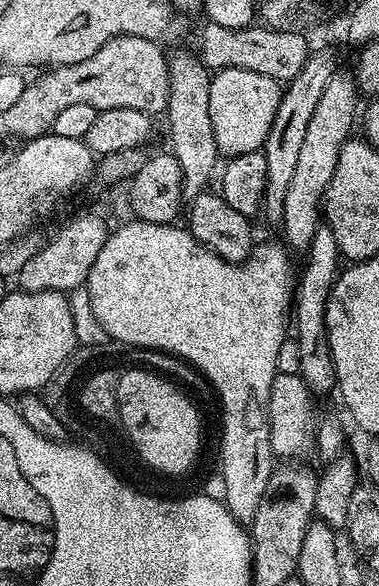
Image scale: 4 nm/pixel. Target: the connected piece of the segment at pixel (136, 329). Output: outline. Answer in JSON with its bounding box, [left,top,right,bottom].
[85,218,293,524]

